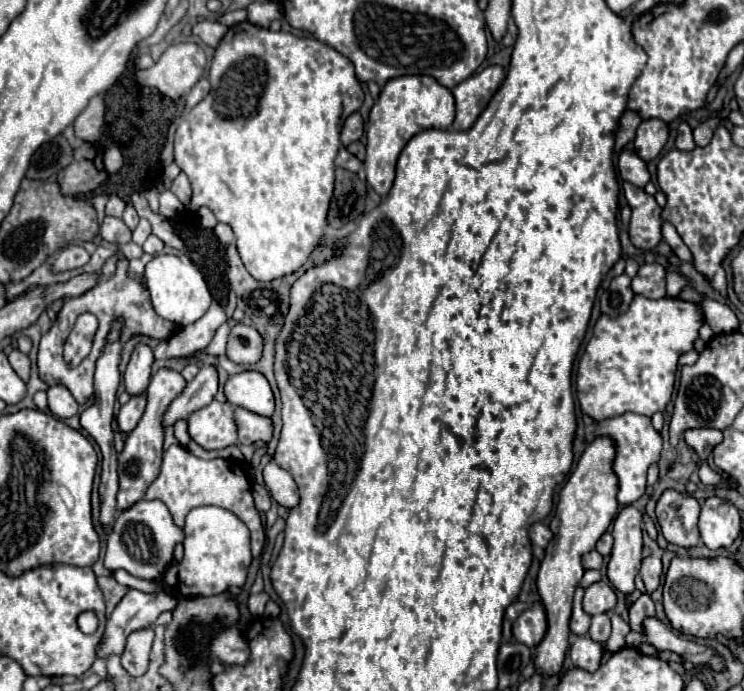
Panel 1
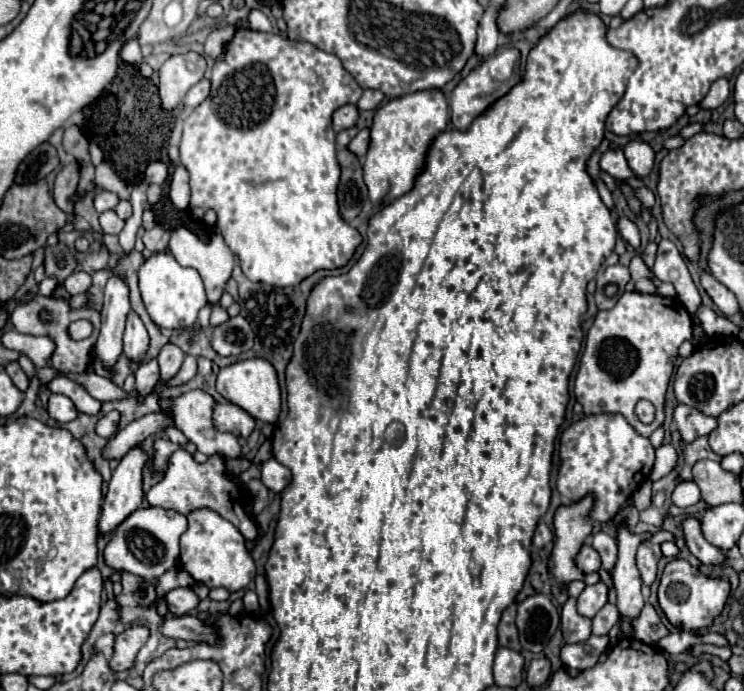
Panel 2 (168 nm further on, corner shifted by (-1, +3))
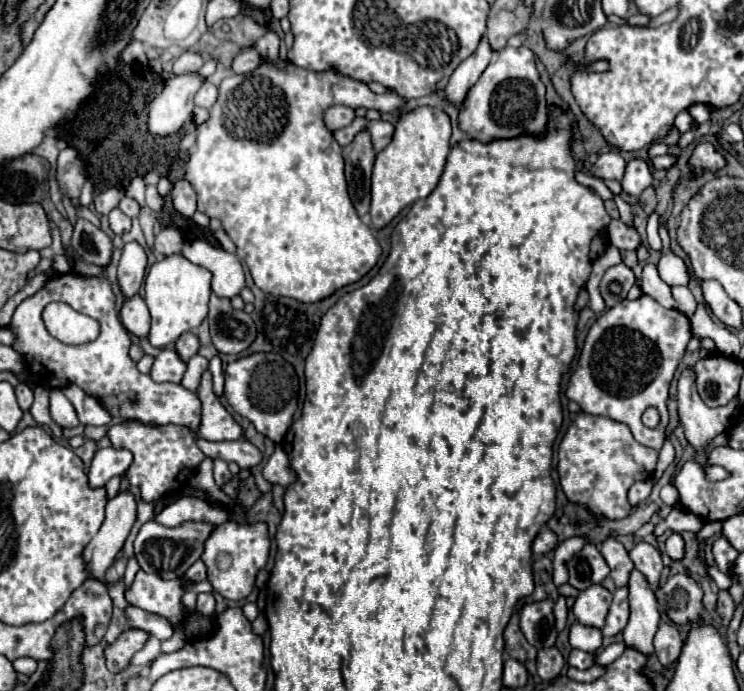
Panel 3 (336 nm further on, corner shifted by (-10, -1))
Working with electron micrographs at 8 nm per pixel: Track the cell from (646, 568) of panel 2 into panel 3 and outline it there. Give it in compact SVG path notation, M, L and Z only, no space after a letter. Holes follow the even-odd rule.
M637 542L629 552L629 556L635 564L635 570L639 570L651 586L657 586L663 572L663 560L659 550L647 542Z

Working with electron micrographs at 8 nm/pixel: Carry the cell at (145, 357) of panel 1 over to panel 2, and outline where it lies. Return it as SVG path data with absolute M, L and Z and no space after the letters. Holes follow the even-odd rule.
M130 312L126 320L126 332L124 332L124 354L132 362L140 364L146 358L148 346L150 346L150 338L142 320L134 312Z

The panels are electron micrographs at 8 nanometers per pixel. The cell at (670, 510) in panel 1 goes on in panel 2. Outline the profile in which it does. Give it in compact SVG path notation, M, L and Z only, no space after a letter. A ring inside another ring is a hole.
M684 518L682 520L682 530L684 530L684 540L690 548L690 552L704 564L714 564L714 562L722 562L724 556L722 552L712 546L710 542L704 540L702 532L700 532L700 522L696 518Z

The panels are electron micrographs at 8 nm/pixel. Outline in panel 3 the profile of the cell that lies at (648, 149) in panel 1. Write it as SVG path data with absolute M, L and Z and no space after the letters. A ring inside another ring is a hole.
M631 160L627 164L627 170L625 170L625 176L621 180L621 188L625 194L629 196L639 196L647 186L651 186L653 182L653 176L651 176L651 166L643 160Z

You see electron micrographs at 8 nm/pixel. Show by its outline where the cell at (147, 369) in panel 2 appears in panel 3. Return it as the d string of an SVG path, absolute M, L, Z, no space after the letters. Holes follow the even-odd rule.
M163 348L155 358L155 364L151 368L151 378L155 382L181 382L185 370L187 362L181 360L181 356L175 350Z

